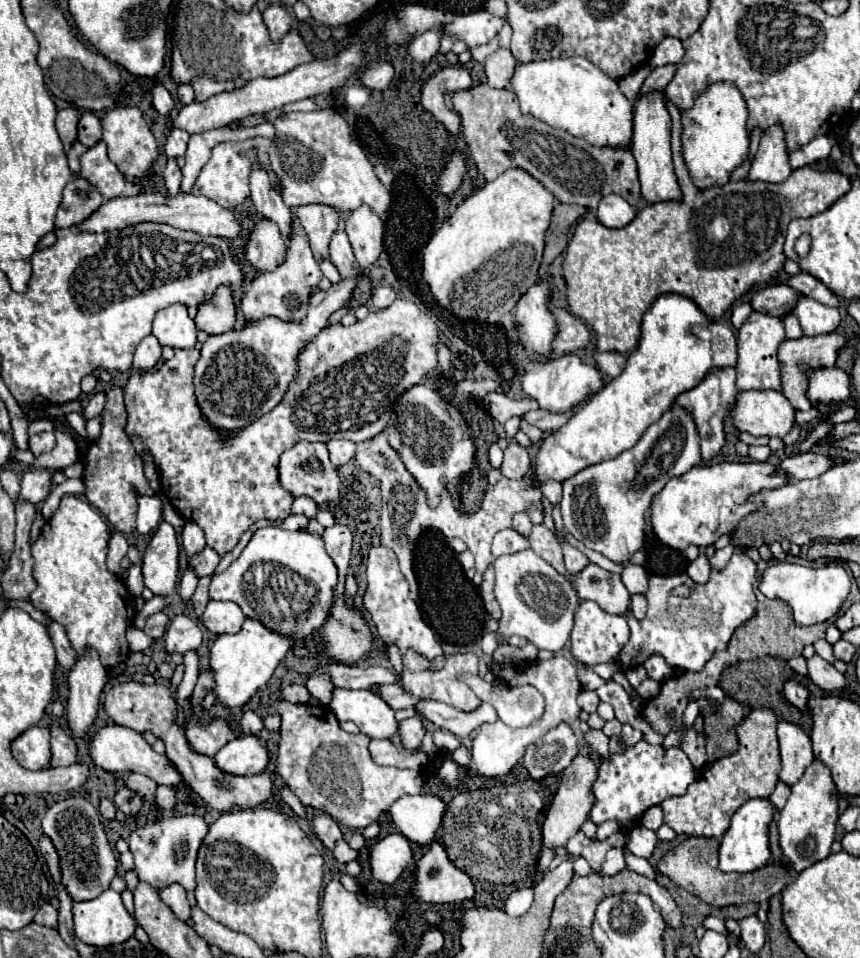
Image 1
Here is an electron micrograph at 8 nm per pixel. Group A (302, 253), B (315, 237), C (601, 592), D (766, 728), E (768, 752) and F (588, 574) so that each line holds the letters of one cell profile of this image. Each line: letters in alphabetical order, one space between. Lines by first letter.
A
B
C F
D E

